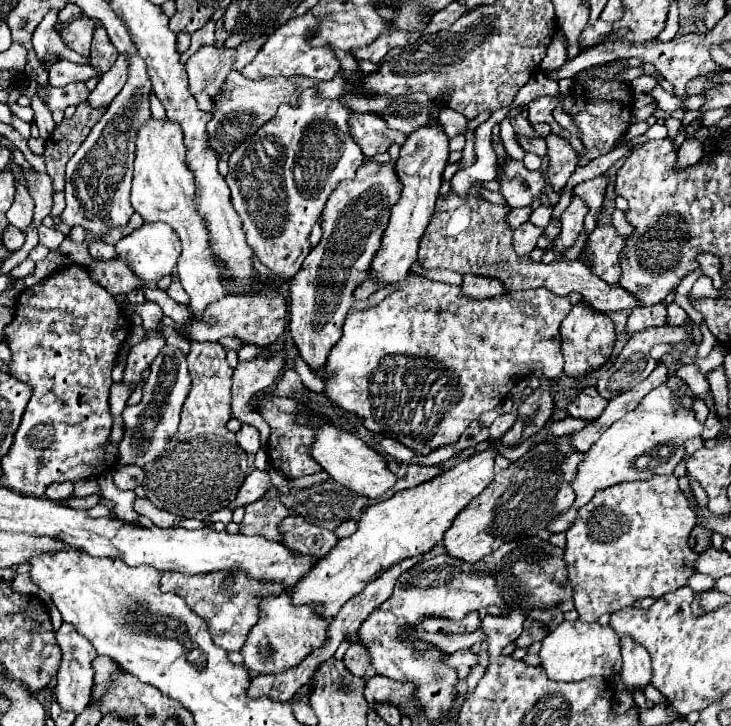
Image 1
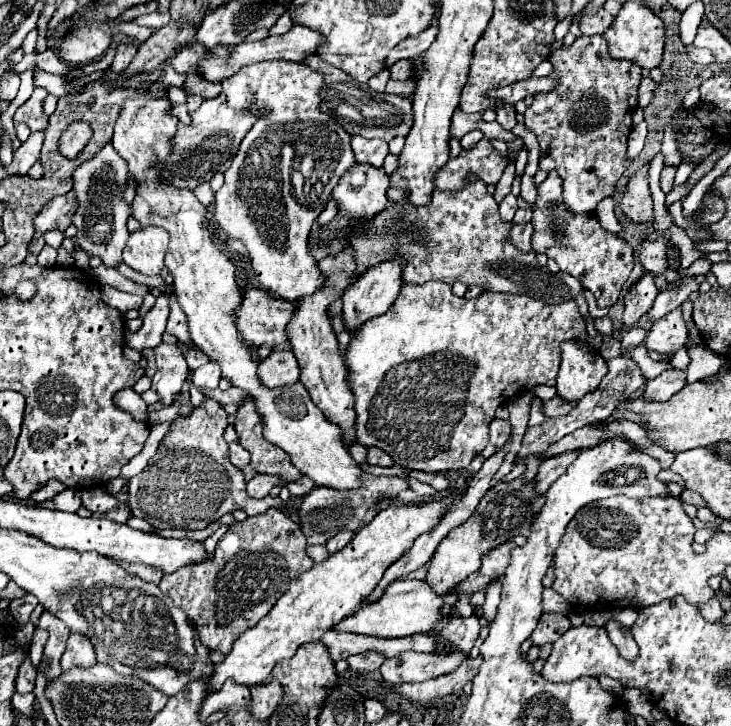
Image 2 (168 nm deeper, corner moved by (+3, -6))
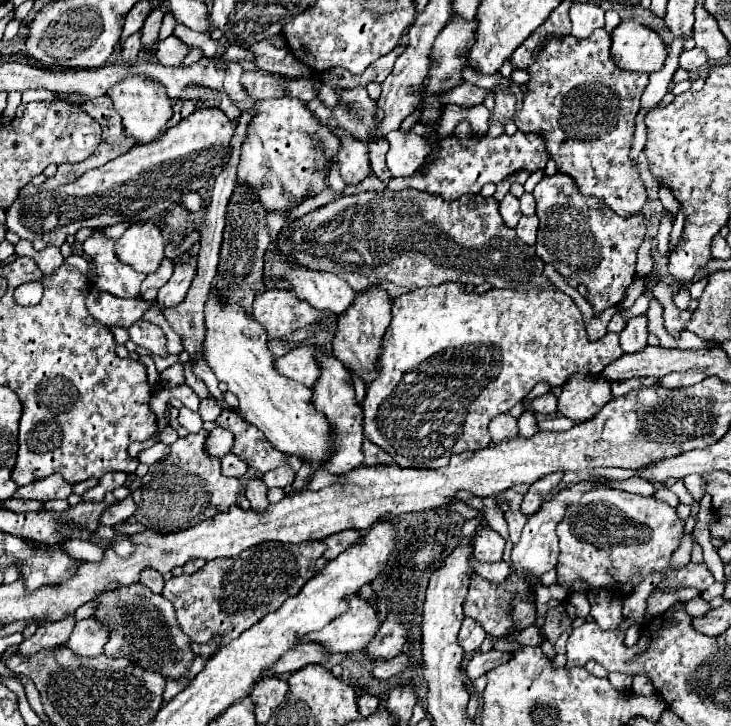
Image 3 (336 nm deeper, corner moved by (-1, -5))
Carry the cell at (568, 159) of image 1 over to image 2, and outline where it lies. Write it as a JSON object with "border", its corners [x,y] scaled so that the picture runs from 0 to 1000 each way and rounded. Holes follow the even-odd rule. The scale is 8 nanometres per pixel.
{"border":[[[752,237],[750,245],[736,256],[736,273],[731,278],[728,298],[728,344],[755,355],[769,375],[791,383],[802,399],[815,408],[818,421],[840,421],[859,377],[867,369],[867,344],[865,339],[826,317],[815,298],[785,298],[777,292],[769,275],[769,245],[763,237]]]}

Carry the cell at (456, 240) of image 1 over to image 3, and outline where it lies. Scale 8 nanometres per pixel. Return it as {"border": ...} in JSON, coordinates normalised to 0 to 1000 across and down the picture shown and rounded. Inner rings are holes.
{"border":[[[525,260],[473,269],[410,299],[397,329],[386,335],[383,343],[391,351],[399,351],[405,362],[413,362],[424,371],[460,376],[476,387],[487,404],[514,390],[523,393],[536,412],[558,401],[602,393],[610,387],[632,393],[670,390],[673,395],[703,401],[725,401],[731,395],[763,398],[747,379],[741,379],[741,357],[736,357],[731,340],[720,340],[720,335],[709,329],[706,318],[687,307],[681,277],[676,271],[662,274],[657,266],[651,266],[646,274],[643,269],[632,269],[624,277],[610,277],[602,269],[577,266],[572,260],[555,260],[544,266]]]}

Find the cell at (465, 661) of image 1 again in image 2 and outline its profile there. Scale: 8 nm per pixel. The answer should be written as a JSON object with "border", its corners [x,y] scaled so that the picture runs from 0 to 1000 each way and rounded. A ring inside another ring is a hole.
{"border":[[[550,898],[542,906],[531,906],[520,917],[520,928],[531,942],[553,942],[553,939],[580,939],[585,934],[596,934],[602,928],[618,926],[637,904],[632,898],[621,898],[613,904],[596,901],[572,901],[572,898]]]}

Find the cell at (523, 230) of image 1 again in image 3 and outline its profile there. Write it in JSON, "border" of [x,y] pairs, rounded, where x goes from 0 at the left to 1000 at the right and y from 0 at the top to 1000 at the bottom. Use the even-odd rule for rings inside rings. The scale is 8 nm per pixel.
{"border":[[[714,299],[711,307],[706,310],[706,324],[720,335],[720,337],[731,337],[733,332],[733,318],[736,318],[736,299]]]}

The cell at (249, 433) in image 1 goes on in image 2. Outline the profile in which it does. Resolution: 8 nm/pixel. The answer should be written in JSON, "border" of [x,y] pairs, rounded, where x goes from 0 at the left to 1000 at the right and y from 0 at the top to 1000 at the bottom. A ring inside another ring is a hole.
{"border":[[[320,609],[320,612],[315,612],[315,636],[317,636],[326,647],[331,647],[331,645],[342,636],[342,625],[339,625],[326,609]]]}

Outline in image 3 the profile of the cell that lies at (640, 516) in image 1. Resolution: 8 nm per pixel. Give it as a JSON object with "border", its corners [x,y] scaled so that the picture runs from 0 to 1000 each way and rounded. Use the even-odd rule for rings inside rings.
{"border":[[[810,674],[799,679],[799,685],[780,696],[774,704],[774,712],[761,729],[766,740],[766,770],[761,778],[763,787],[763,806],[780,814],[780,809],[788,800],[804,803],[807,811],[840,811],[851,822],[862,820],[886,792],[903,787],[911,795],[900,806],[903,814],[925,814],[933,809],[949,809],[958,817],[969,811],[977,803],[974,789],[969,787],[966,775],[941,775],[936,784],[917,784],[919,762],[927,756],[930,742],[936,740],[936,718],[927,712],[925,701],[919,701],[914,693],[906,693],[895,685],[878,685],[848,674]]]}

